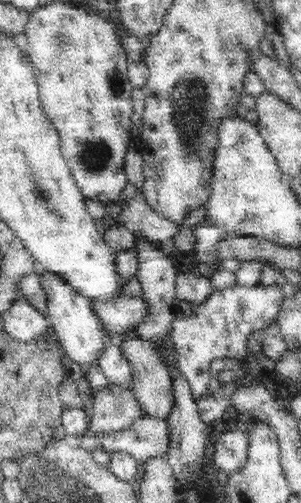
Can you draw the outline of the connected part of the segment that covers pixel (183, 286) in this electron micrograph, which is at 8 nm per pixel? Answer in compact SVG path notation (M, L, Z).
M178 268L175 281L175 293L179 300L202 305L208 301L212 293L218 289L214 288L209 278L196 275L192 270Z

